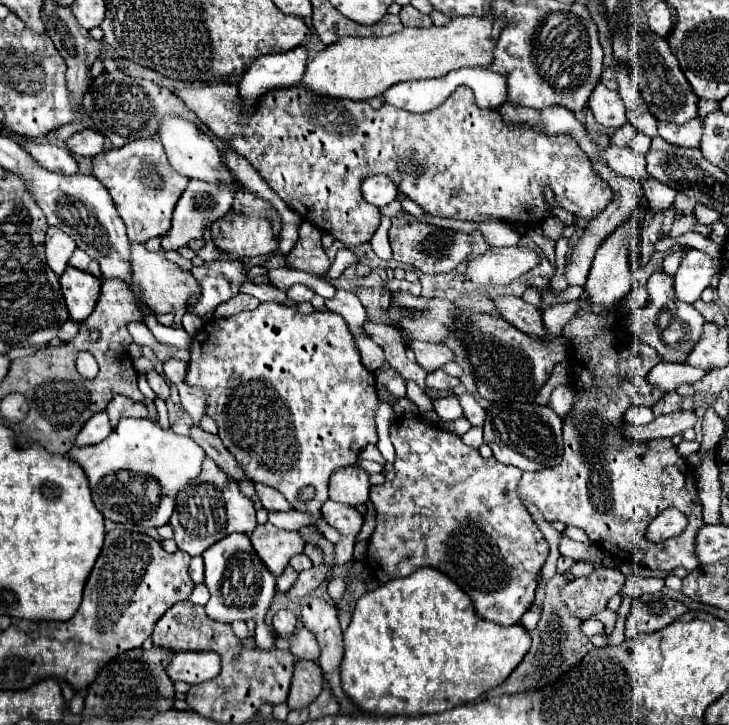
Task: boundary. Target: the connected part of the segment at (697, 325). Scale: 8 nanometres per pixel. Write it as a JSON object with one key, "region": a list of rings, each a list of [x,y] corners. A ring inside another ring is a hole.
{"region":[[[654,272],[648,280],[648,304],[642,310],[636,310],[630,314],[628,318],[628,328],[632,334],[636,334],[644,344],[654,344],[656,352],[660,354],[660,358],[664,358],[664,362],[672,362],[672,364],[684,364],[688,354],[692,352],[692,346],[696,346],[696,342],[700,342],[700,334],[702,334],[702,326],[704,326],[704,318],[702,314],[698,314],[694,310],[694,306],[688,306],[684,302],[676,300],[674,294],[674,286],[672,286],[672,278],[666,276],[664,272]]]}

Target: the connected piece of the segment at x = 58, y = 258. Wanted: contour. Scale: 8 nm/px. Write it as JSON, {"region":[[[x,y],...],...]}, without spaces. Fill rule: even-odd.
{"region":[[[48,228],[48,234],[46,234],[46,264],[50,266],[50,270],[54,270],[54,274],[62,276],[62,272],[68,266],[68,260],[70,260],[74,250],[76,250],[76,242],[70,236],[66,236],[58,228]]]}

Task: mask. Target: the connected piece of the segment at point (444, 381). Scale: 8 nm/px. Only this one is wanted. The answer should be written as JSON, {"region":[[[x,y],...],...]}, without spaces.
{"region":[[[436,370],[436,372],[430,372],[426,376],[426,386],[428,388],[434,388],[434,390],[454,388],[454,384],[460,384],[460,380],[454,378],[454,376],[448,376],[444,370]]]}

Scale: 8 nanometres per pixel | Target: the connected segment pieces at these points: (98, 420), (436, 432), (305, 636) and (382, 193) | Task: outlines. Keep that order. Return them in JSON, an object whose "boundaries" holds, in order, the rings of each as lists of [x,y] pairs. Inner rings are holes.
{"boundaries":[[[[100,412],[100,414],[94,414],[88,424],[80,430],[78,438],[76,438],[76,446],[90,446],[90,444],[98,444],[102,442],[104,438],[108,438],[112,432],[112,426],[108,422],[108,414],[106,412]]],[[[402,418],[392,424],[390,440],[396,448],[396,476],[392,482],[370,488],[370,500],[376,511],[376,528],[368,540],[372,576],[384,584],[392,578],[404,578],[416,568],[432,566],[456,580],[472,598],[482,618],[502,626],[518,624],[534,602],[536,574],[548,558],[548,542],[516,494],[520,470],[504,466],[496,458],[486,460],[476,448],[468,448],[458,434],[434,428],[416,418]]],[[[306,628],[298,630],[292,638],[290,638],[290,652],[298,658],[298,660],[318,660],[320,658],[320,648],[318,642],[314,638],[314,634]]],[[[376,174],[376,176],[368,176],[364,182],[362,182],[362,196],[366,202],[382,208],[386,204],[390,204],[392,200],[396,200],[396,186],[390,182],[390,178],[382,176],[382,174]]]]}

